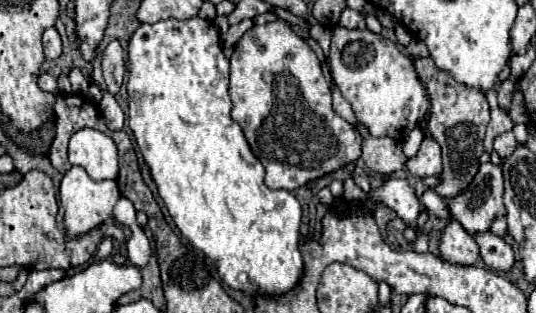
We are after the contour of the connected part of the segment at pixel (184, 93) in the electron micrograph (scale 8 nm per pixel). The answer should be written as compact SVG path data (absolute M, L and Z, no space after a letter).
M190 17L186 21L176 21L176 19L168 19L168 21L160 21L154 25L146 25L142 23L136 33L130 39L128 45L128 105L130 105L130 129L134 131L136 143L140 147L140 153L144 157L144 161L150 167L152 179L158 187L158 193L162 197L162 201L168 207L170 217L174 219L176 227L180 229L180 233L190 241L192 247L200 249L206 257L210 257L216 263L218 275L222 277L222 281L238 291L250 293L250 295L284 295L288 293L302 275L302 255L300 255L300 225L302 225L302 207L298 203L298 199L284 189L270 189L264 185L264 167L262 163L252 155L248 141L244 139L244 133L240 131L240 125L230 117L230 109L232 109L232 101L228 95L228 59L222 53L222 45L220 45L220 35L218 29L212 21L206 21L202 17Z

